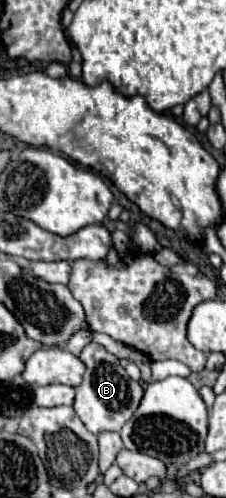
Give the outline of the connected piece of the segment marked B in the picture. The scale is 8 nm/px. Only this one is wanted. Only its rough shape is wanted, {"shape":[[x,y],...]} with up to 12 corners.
{"shape":[[89,343],[75,413],[93,435],[121,431],[143,387]]}

